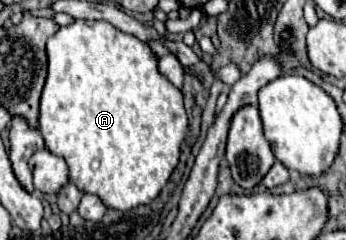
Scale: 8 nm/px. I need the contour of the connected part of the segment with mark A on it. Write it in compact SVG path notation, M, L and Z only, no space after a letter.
M78 19L74 25L60 27L60 31L48 39L46 49L48 49L48 77L46 77L46 85L44 85L42 99L40 99L40 121L38 121L38 129L42 133L46 149L66 161L68 177L80 191L98 195L102 199L102 203L110 209L128 211L138 205L148 205L150 201L154 201L158 197L158 193L162 191L162 187L168 183L168 179L178 163L180 145L182 145L182 141L186 137L186 129L188 129L188 117L186 117L186 109L182 103L182 91L176 89L170 81L166 81L166 77L162 77L158 73L158 61L152 55L150 45L136 39L134 35L118 31L108 21L80 21Z

